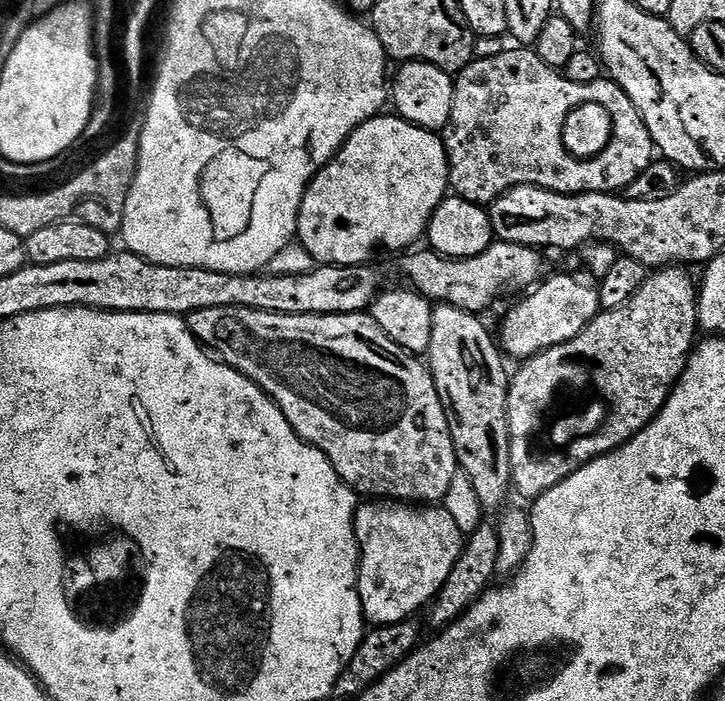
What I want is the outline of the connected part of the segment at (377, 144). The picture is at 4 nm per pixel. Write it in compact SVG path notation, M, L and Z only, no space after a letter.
M398 114L388 115L375 116L358 126L336 157L308 183L298 214L296 234L313 261L321 265L364 266L369 263L368 255L375 248L389 248L400 253L411 249L411 244L427 233L431 216L449 195L448 155L443 139L435 131L419 128Z

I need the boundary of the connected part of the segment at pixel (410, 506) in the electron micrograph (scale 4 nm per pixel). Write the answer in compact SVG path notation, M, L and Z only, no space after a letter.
M387 498L364 502L356 510L356 540L360 544L360 573L358 594L364 619L369 625L397 624L415 617L420 607L435 597L447 580L450 570L460 557L466 543L465 533L458 530L458 522L444 506L417 506L412 502L397 502Z

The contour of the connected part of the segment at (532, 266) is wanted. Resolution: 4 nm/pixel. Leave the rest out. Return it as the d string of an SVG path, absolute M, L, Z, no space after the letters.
M496 240L489 248L482 250L482 254L474 254L474 258L450 258L431 250L415 252L408 254L413 256L405 255L405 260L400 264L411 291L420 293L427 300L458 306L477 314L484 314L499 296L507 292L523 293L539 285L545 275L544 260L540 257L543 255L537 249L505 240Z

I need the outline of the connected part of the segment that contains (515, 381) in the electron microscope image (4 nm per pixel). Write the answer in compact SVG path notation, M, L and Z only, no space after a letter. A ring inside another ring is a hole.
M684 266L655 269L642 286L642 290L638 290L638 294L634 294L634 298L630 298L630 302L626 302L626 306L601 311L600 315L595 316L577 336L570 338L570 342L562 342L550 350L530 357L517 367L520 368L517 372L511 373L508 381L508 425L510 426L510 470L515 495L525 496L528 502L535 501L536 497L553 488L558 482L562 482L577 468L592 460L597 460L599 456L604 456L607 452L615 452L617 448L621 448L630 438L639 434L651 420L656 419L662 406L667 402L668 396L672 393L672 389L679 382L684 367L688 365L688 357L692 355L693 347L698 340L698 335L696 336L696 332L698 333L698 284L695 279L692 281L692 276L688 272L691 271ZM564 388L576 392L576 404L580 407L580 416L576 416L576 412L572 408L568 408L564 412Z

